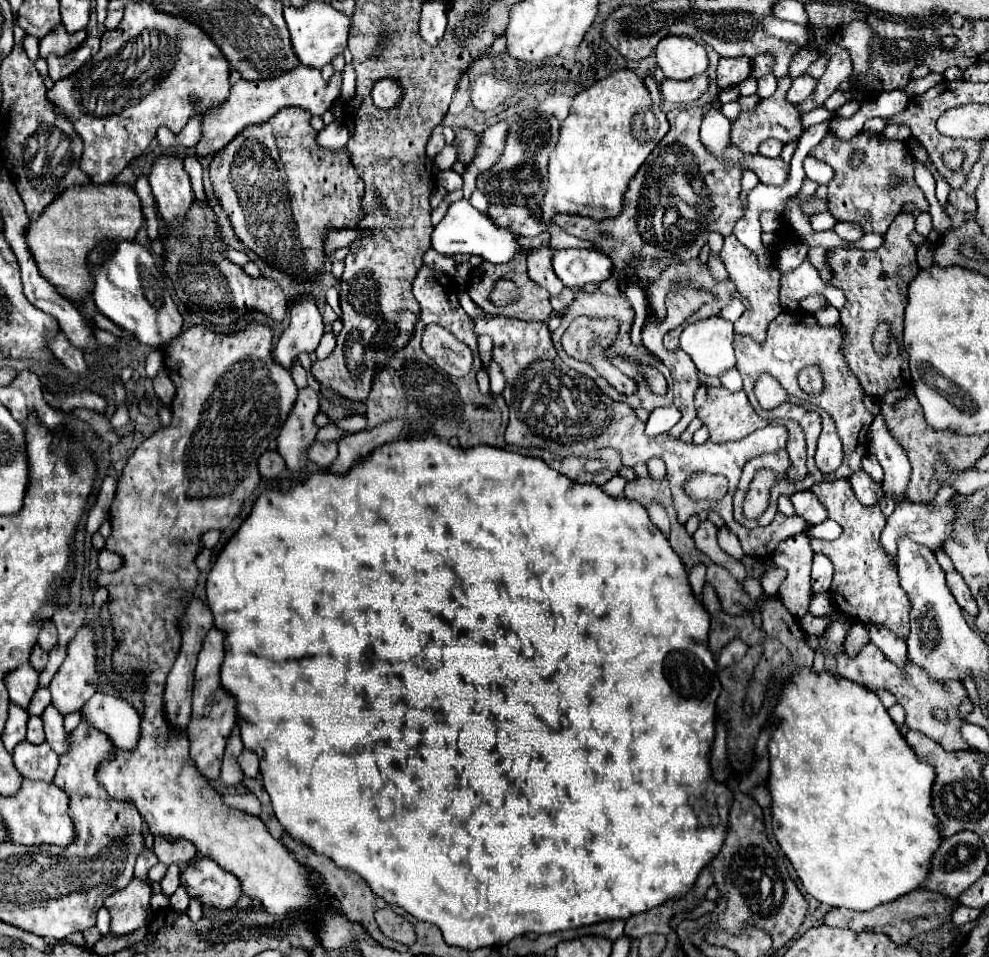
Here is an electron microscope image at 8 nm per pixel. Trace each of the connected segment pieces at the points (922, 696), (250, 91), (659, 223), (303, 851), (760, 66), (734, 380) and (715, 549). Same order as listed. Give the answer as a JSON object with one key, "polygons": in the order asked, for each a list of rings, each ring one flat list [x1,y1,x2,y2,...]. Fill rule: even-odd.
{"polygons":[[[872,643,864,645,856,655,848,655,846,649,842,649,836,655,836,673,864,685,870,691,876,691,876,687,884,687,886,691,890,691,906,711,906,721,904,723,908,725,908,729,916,729,916,731,932,737,946,751,970,749,970,745,958,733,958,727,964,721,958,713,958,705,966,697,966,689,962,687,962,683,958,683,958,681,946,681,946,683,932,681,930,677,926,677,928,673,922,667,918,667,916,663,912,663,910,659,906,659,904,667,898,667,880,649,876,649,876,645,872,645],[932,707,944,707,950,713,950,721,948,723,936,721,932,717]],[[298,65,290,69,286,75,276,77,276,79,266,79,266,81,240,79,238,83,230,87,230,95,226,101,206,109,204,119,202,119,202,137,196,143,194,151,198,157,208,155,210,151,216,153,226,143,232,141,238,129,244,129,246,125,252,125,252,123,268,121,282,107,294,105,294,107,302,107,310,111,312,115,322,115,340,97,340,81,342,81,340,73,334,73,330,81,324,81,318,69,310,69,306,65]],[[716,99,702,107,676,107,668,111,670,131,628,183,622,213,618,217,596,221,592,217,560,213,552,221,566,233,592,241,596,247,600,245,600,251,612,259,616,271,634,269,628,271,628,275,636,275,644,291,650,283,648,271,656,261,666,257,666,265,672,265,696,259,706,245,710,231,718,231,724,237,732,235,736,221,744,215,740,199,744,169,738,165,724,165,706,149,706,145,702,145,698,133,706,111,718,107,722,107,722,103],[682,175,688,177,688,183],[680,187,688,187,690,195,682,195,682,199,674,195,674,189],[604,231,612,237,602,239,600,233]],[[286,835,282,837,282,843,286,845,286,849,288,849,302,865,306,865,306,867,310,867,310,869,314,869,314,871,318,871,318,873,322,875,322,881,324,881,324,885,326,885,326,889,328,889,328,895,332,895,332,897,336,899,336,903,340,905,342,913,346,913,346,917,350,917,350,921,362,923,362,925,368,929,368,933,378,941,378,925,374,923,374,909,382,909,382,905,386,907,386,903,370,891,370,887,366,885,366,881,362,881,362,877,358,877,356,873,352,873,352,871,348,871,348,869,336,867,328,857,314,855,310,849,306,849,304,845,300,845,298,841,294,841,294,839,286,837]],[[760,53,758,57,752,59,752,77,764,77,768,73,772,73,774,67,774,55,772,53]],[[736,367,728,369,726,373,722,373,722,375,720,375,720,381,722,381,722,385,724,385,726,389,730,389,730,391,738,391,738,389,742,387,742,377,740,377,740,373,738,373]],[[706,519,706,521,700,523,698,531,694,533,694,541,696,541,698,549,700,549,704,555,708,555,714,563,722,565,724,569,728,569,730,575,732,575,738,583,742,583,742,581,744,581,744,565,742,565,738,559,730,557,728,553,724,553,724,551,720,549,720,545,718,545,718,541,716,541,716,533,718,533,718,529,714,527,714,523]]]}

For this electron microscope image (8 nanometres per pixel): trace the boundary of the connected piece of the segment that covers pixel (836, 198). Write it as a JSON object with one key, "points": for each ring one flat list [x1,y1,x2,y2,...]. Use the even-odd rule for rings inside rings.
{"points":[[832,131,810,151,812,157,828,163,834,169,834,179,828,183,830,189,830,213,838,221,852,221,860,223,866,233,886,233,892,219,900,213,900,207,904,203,916,203,920,211,928,209,928,201,922,193,922,189,914,181,914,157,906,143,886,139,884,135,870,135,870,133,858,133,850,141,838,139],[864,139,864,143,860,141],[850,143,850,145,846,145],[854,151,862,151,864,159,858,167,850,167,850,157],[892,175,900,175,904,179,902,185,888,187,888,179]]}

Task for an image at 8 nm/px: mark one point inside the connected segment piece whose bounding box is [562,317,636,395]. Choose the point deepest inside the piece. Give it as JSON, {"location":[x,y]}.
{"location":[585,339]}

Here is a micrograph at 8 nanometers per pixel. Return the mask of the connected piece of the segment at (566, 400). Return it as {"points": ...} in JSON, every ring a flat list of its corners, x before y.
{"points":[[472,317,470,321,478,337,480,335,492,337,494,361,500,365,502,375,506,377,506,387,502,391,502,397,510,409,510,423,506,429,508,443,546,449,562,457,586,455,588,451,594,449,612,447,620,453,624,467,634,467,636,463,646,463,646,459,658,457,666,463,674,507,678,511,678,521,684,523,692,513,702,511,702,509,694,509,694,499,684,491,684,483,690,479,690,475,692,473,724,475,728,479,728,493,720,501,710,501,710,507,726,521,726,527,740,539,744,553,754,559,770,557,780,541,806,531,806,521,798,515,786,517,782,513,776,513,770,525,756,529,746,529,740,523,736,523,736,519,732,517,732,497,736,493,744,465,754,457,776,453,786,447,788,433,782,425,766,425,740,441,728,441,728,443,706,441,704,445,696,445,696,443,688,445,684,441,672,441,668,433,662,433,658,437,648,437,644,433,644,423,634,415,630,405,612,401,596,387,596,383,590,377,584,377,572,367,562,363,562,359,558,357,552,345,550,331,544,323,528,323,506,317,488,317,488,319]]}

